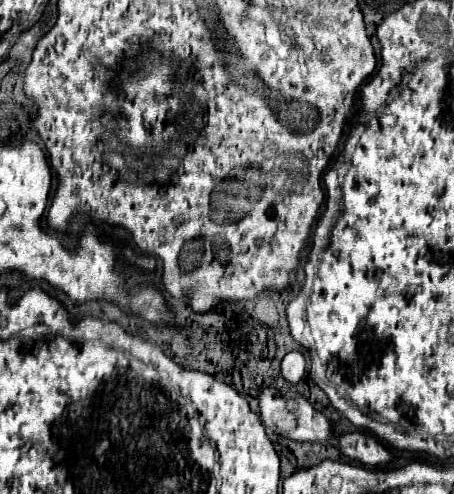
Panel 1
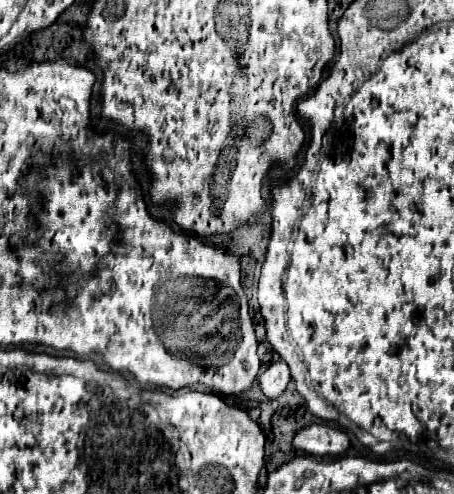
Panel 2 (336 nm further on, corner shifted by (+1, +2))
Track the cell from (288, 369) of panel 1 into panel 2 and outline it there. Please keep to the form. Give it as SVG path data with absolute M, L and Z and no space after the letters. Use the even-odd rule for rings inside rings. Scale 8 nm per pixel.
M277 360L273 362L265 374L259 378L261 382L261 390L269 400L275 400L281 396L281 392L287 388L287 384L291 382L291 372L285 360Z

